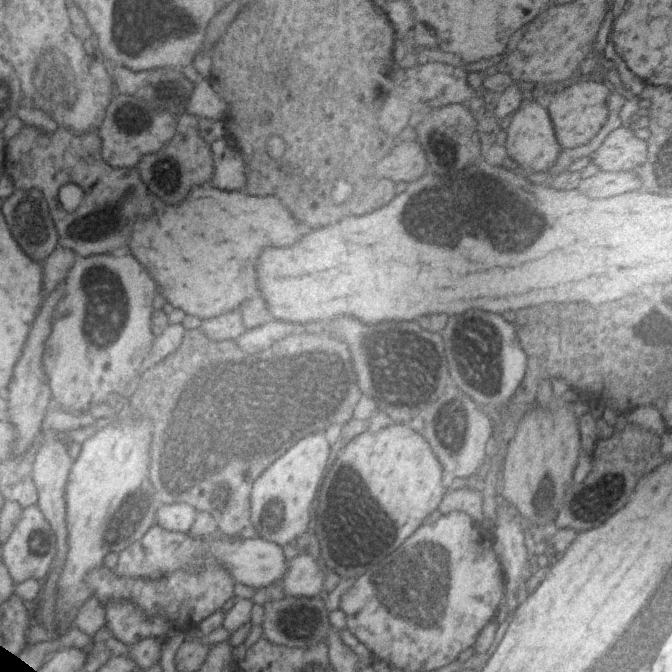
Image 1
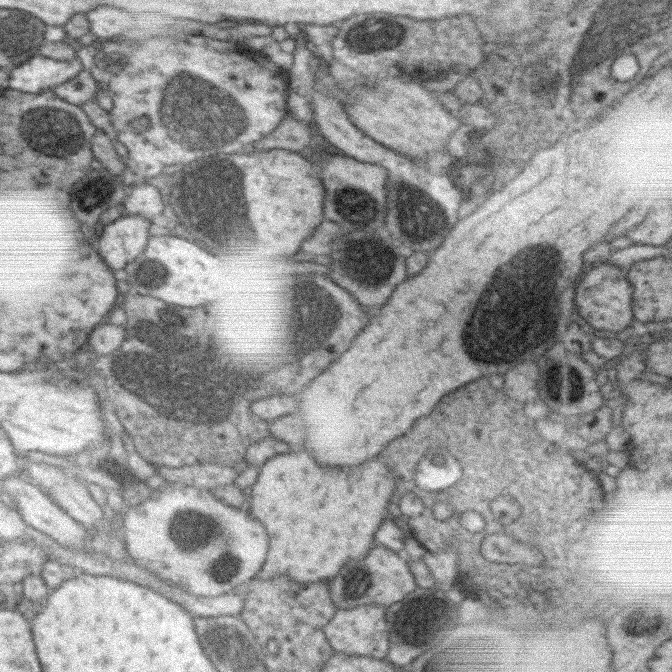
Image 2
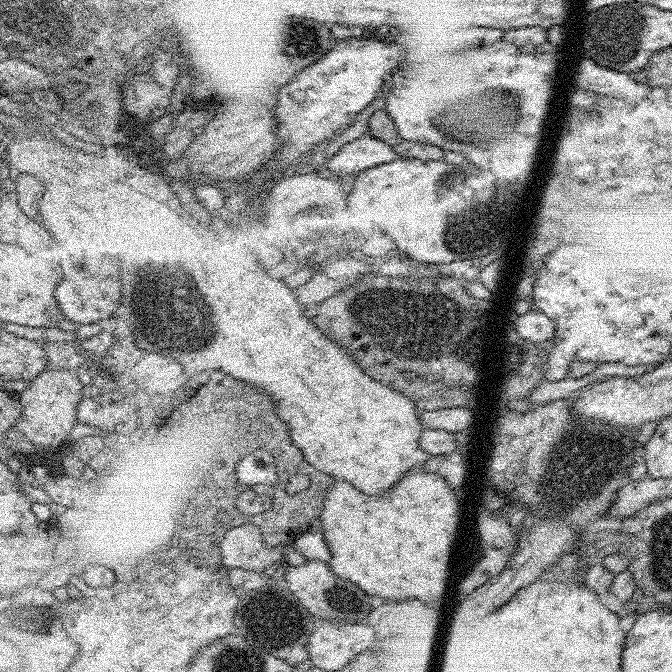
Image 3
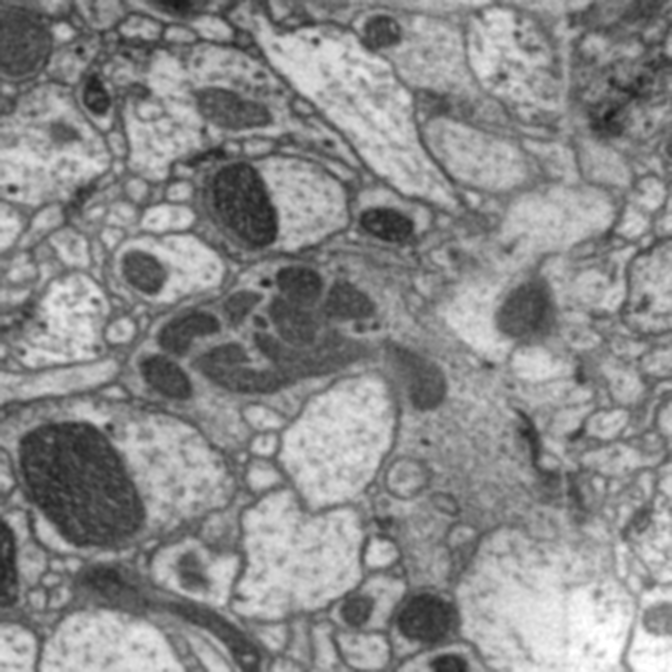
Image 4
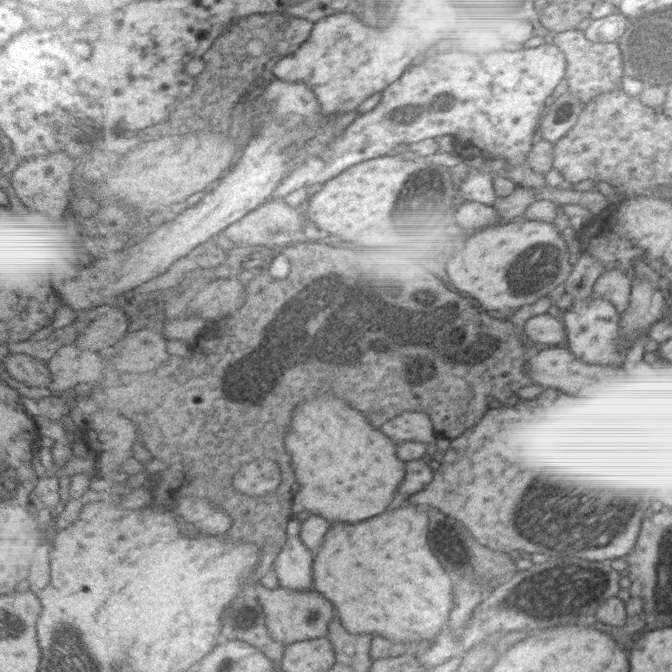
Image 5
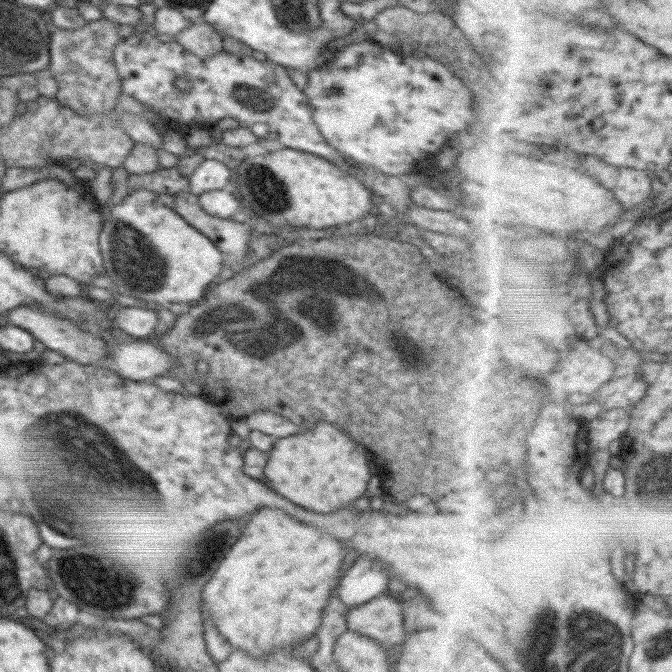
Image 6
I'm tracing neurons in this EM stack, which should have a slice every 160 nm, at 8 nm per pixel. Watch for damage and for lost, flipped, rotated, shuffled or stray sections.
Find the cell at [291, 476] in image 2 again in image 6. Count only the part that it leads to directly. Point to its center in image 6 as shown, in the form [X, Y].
[265, 595]

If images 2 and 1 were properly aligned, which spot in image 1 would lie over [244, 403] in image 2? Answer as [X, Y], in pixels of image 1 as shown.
[227, 364]

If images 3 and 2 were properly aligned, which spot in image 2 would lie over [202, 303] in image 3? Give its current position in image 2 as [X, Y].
[491, 303]

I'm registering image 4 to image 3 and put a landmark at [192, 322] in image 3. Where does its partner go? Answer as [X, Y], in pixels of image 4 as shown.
[500, 321]

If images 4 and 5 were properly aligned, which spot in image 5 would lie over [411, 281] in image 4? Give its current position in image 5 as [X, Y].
[260, 281]

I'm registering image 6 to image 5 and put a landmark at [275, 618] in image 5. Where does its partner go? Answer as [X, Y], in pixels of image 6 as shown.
[398, 607]

